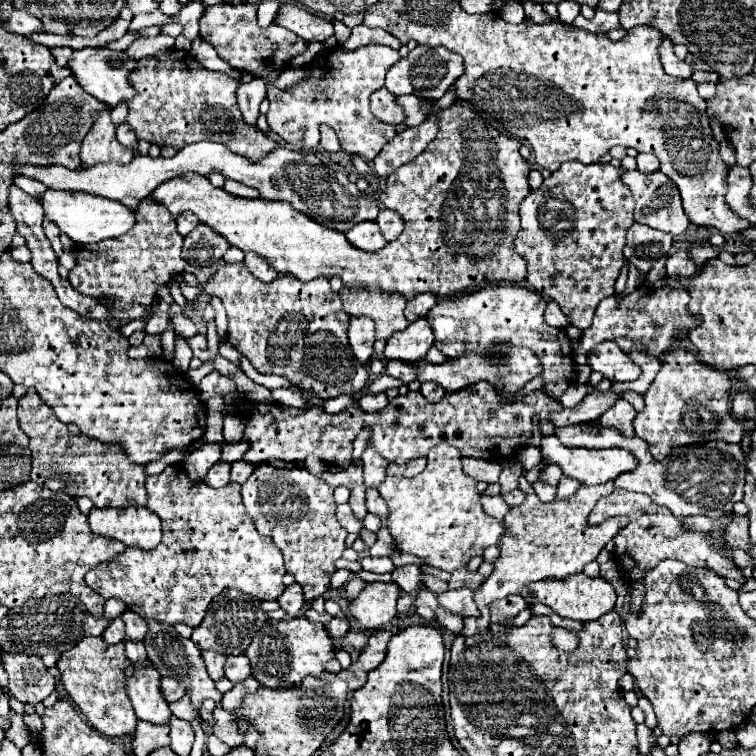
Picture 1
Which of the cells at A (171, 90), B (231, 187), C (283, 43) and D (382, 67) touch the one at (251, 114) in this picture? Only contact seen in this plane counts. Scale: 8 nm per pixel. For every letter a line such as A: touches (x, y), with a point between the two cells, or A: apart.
A: touches (239, 108)
B: apart
C: touches (269, 74)
D: touches (266, 89)

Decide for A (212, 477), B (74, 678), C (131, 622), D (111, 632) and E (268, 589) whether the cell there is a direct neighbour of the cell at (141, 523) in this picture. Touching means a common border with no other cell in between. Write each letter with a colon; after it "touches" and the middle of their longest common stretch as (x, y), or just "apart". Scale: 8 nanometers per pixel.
A: apart
B: apart
C: apart
D: apart
E: touches (161, 531)

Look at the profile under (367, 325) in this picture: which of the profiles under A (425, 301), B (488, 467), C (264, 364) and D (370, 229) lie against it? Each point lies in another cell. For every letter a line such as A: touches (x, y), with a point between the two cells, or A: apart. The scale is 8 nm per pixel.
A: apart
B: apart
C: touches (351, 346)
D: apart

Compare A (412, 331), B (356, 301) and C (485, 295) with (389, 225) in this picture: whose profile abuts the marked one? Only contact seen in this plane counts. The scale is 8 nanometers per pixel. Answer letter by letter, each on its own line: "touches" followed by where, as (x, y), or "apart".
A: apart
B: apart
C: apart

